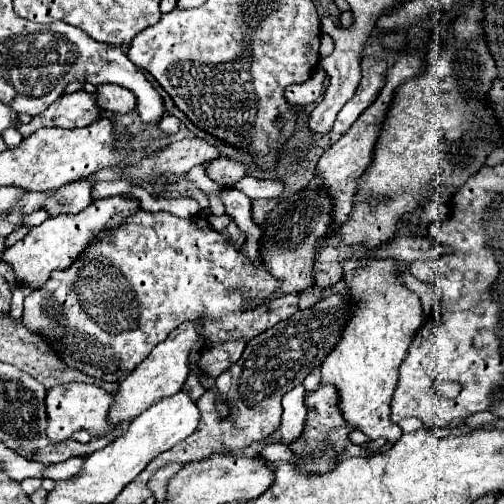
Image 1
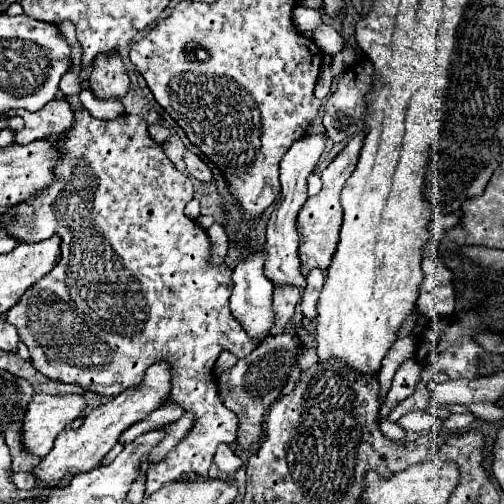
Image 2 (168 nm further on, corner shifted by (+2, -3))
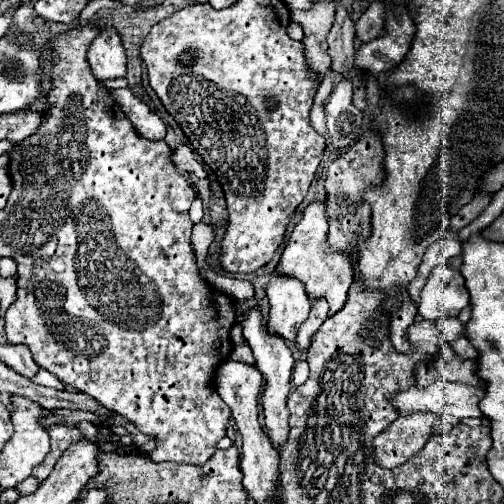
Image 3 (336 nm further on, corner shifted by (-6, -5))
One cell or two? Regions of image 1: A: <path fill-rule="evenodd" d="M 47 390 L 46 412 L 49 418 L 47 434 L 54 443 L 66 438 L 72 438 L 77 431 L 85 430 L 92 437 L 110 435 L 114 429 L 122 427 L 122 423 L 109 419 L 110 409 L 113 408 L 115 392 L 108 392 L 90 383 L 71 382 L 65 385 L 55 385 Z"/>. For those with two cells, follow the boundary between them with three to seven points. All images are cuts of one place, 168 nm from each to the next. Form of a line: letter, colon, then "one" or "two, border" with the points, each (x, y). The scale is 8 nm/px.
A: one

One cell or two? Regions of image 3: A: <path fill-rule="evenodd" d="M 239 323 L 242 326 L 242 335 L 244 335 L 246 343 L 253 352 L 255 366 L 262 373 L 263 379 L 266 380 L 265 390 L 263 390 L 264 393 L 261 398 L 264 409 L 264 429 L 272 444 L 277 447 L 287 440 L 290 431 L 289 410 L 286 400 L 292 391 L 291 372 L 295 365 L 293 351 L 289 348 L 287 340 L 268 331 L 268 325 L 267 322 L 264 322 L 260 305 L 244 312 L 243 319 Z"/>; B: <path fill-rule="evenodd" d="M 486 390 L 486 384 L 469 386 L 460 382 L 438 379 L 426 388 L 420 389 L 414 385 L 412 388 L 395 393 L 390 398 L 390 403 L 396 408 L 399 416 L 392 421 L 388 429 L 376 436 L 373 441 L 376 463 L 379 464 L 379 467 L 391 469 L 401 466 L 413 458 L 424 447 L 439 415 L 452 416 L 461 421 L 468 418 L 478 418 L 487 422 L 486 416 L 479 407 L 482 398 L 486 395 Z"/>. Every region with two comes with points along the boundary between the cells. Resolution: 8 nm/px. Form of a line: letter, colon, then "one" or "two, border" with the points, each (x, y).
A: one
B: two, border (399, 415), (417, 410), (435, 412), (438, 415)

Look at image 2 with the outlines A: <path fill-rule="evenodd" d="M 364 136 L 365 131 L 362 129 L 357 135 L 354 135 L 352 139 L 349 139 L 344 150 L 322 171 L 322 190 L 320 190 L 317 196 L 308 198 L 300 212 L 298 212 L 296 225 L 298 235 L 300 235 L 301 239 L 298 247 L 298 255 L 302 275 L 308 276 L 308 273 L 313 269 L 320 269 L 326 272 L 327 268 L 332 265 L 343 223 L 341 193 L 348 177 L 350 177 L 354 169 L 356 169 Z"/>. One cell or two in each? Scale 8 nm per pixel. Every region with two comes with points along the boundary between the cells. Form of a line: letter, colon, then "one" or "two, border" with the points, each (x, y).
A: one

